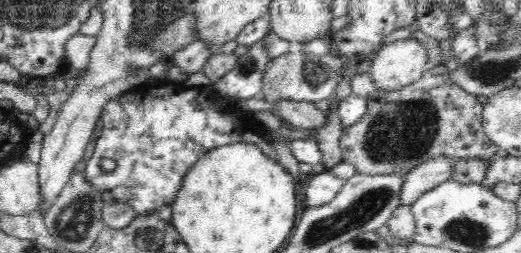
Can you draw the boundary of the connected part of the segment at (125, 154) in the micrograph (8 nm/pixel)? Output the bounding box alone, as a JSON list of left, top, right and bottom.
[82,78,322,217]

